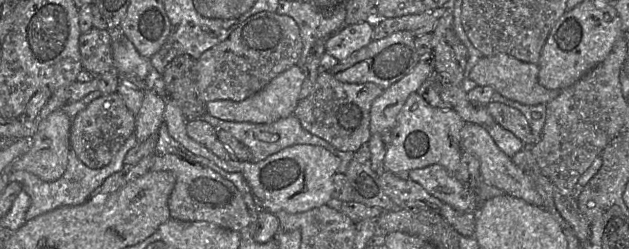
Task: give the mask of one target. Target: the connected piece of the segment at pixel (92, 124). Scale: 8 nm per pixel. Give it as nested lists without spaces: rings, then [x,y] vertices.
[[[118,92],[102,95],[91,101],[72,119],[70,148],[86,166],[99,169],[111,162],[121,146],[135,132],[135,128],[136,115],[127,108]]]

